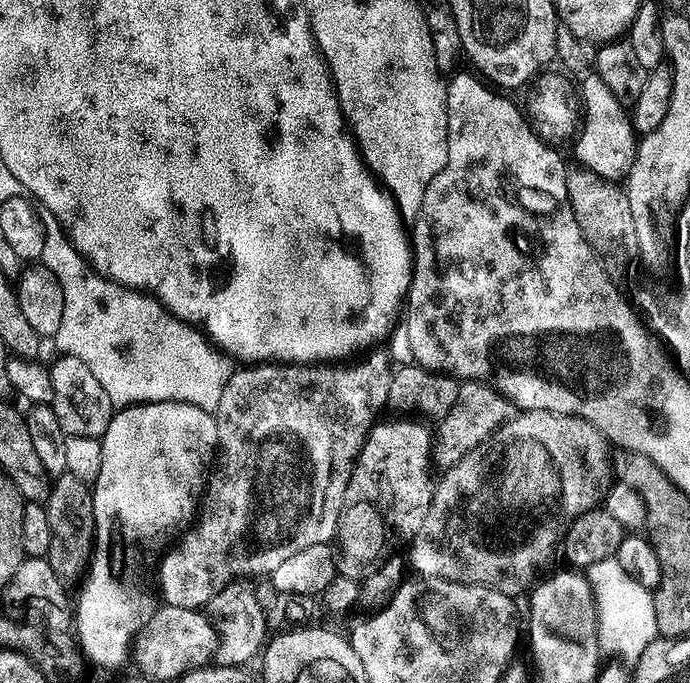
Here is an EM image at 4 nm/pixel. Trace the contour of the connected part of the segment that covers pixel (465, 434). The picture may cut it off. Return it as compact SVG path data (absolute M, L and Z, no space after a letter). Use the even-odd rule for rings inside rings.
M469 380L461 383L458 402L439 421L434 446L434 460L441 469L452 468L458 462L487 445L492 437L514 416L514 405L508 397L487 382Z

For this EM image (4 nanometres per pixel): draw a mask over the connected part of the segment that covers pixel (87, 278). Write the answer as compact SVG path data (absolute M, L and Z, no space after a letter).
M36 204L36 213L46 234L39 263L62 288L62 322L58 322L58 334L54 337L54 344L60 347L59 351L86 362L90 374L94 374L102 390L110 394L113 409L173 400L215 413L218 398L222 398L222 390L226 390L226 382L230 382L234 371L233 357L221 351L200 329L169 312L156 297L135 292L132 288L99 276L68 241L58 218L54 218L54 214L50 214L50 210L41 204Z

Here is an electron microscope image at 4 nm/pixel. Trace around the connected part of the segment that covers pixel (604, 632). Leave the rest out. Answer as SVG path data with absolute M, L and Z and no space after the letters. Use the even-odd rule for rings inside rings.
M614 558L587 565L586 575L596 603L595 637L601 653L610 652L616 655L613 657L635 662L646 650L646 646L658 638L653 589L640 585L630 574L626 574Z

